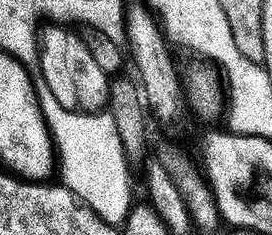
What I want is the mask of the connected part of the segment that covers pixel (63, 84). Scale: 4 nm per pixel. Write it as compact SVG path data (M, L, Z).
M47 25L41 31L41 54L38 56L37 63L43 66L42 82L49 85L53 97L57 101L66 104L72 95L75 98L74 106L81 112L102 112L110 101L110 85L112 80L105 73L105 69L100 69L97 60L89 54L89 49L83 43L78 34L74 35L74 30L68 29L63 25Z

